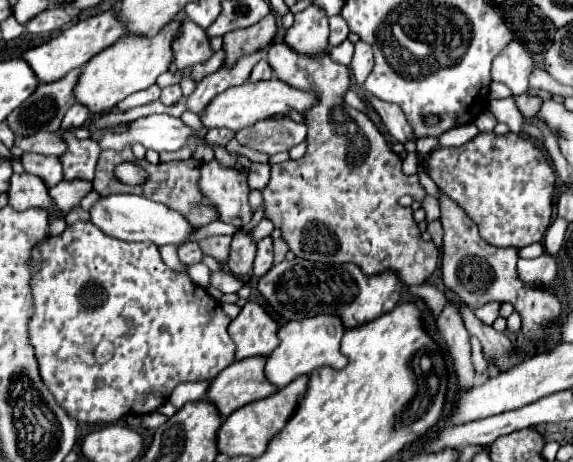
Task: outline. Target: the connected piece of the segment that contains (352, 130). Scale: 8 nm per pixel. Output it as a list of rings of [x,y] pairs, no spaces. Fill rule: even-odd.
[[[273,43],[267,51],[267,61],[275,71],[277,79],[283,83],[315,93],[317,103],[311,105],[305,113],[307,125],[307,151],[301,159],[289,159],[279,165],[271,165],[269,185],[263,189],[263,205],[265,219],[273,221],[277,229],[281,229],[281,237],[289,245],[289,249],[309,261],[325,261],[325,263],[357,263],[365,275],[377,275],[385,269],[397,271],[405,285],[421,285],[437,267],[439,249],[435,243],[427,243],[421,239],[421,231],[413,219],[411,207],[401,207],[397,201],[401,195],[411,195],[415,201],[425,197],[423,187],[419,185],[417,175],[401,173],[401,159],[393,155],[385,137],[377,131],[373,121],[355,111],[345,103],[345,93],[351,85],[351,73],[345,65],[331,61],[329,55],[313,61],[311,57],[297,57],[287,45]]]

